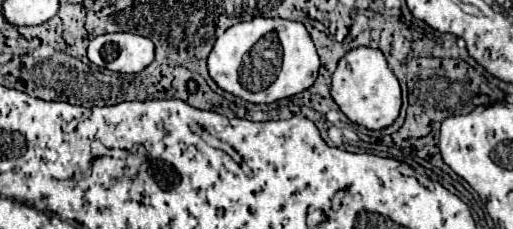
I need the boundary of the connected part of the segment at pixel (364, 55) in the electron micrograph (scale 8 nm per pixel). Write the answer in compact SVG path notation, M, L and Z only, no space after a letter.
M357 47L345 53L333 73L331 95L339 109L357 125L367 129L389 127L401 109L401 87L397 77L387 67L385 55L379 49Z

